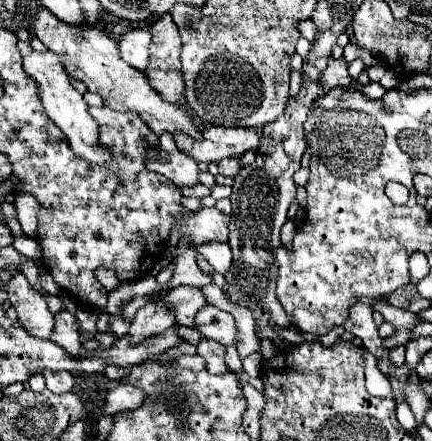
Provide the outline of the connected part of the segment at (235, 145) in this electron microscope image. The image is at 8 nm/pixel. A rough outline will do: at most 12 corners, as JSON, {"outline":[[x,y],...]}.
{"outline":[[206,125],[202,139],[174,135],[198,163],[242,157],[260,131]]}

